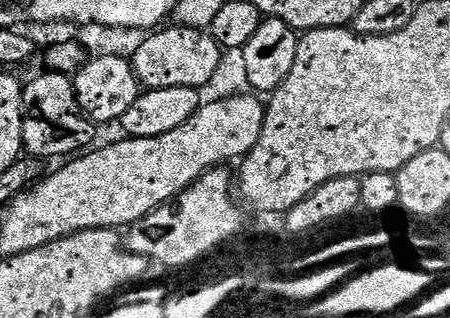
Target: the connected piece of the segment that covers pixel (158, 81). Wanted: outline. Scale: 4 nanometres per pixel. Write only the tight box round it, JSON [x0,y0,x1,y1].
[132,25,221,91]

